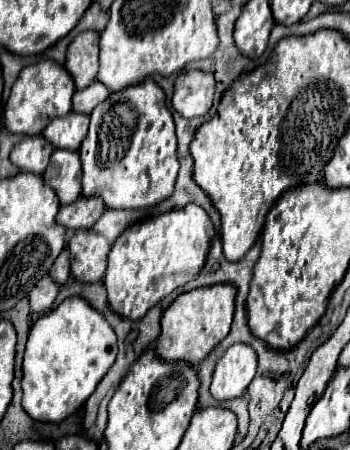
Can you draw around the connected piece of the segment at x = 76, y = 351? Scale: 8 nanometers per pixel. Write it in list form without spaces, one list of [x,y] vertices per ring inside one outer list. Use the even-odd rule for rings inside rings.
[[[66,298],[58,308],[40,316],[30,328],[24,352],[22,406],[28,416],[38,422],[62,422],[76,412],[116,360],[116,350],[114,330],[84,298]]]

